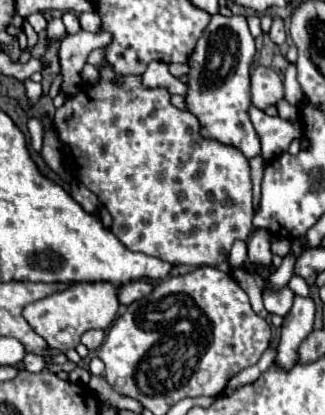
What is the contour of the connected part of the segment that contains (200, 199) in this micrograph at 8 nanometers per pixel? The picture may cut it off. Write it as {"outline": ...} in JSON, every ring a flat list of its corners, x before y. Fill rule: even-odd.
{"outline":[[102,66,100,70,100,82,94,84,94,86,88,86,84,92,78,92,74,96,70,96,62,108,56,110,54,114,54,128,60,136,60,142,62,142,62,148,64,148,64,154,66,158,70,160,78,180,88,188,92,190,98,200,108,208,108,212,112,214,112,232,116,234,116,238,130,250,134,252,142,252,142,254,148,254,148,256,156,256,156,258,162,258,170,264,176,264,176,266,218,266,222,264,228,254,230,254,230,248,234,244,234,240,248,240,248,236,252,234,252,216,254,216,254,208,252,208,252,182,250,182,250,166,248,166,248,160,244,154,240,154,240,150,232,148,232,146,224,146,216,140,206,140,200,136,200,124,196,120,196,116,192,116,190,112,184,112,184,110,178,110,170,104,170,94,164,90,164,88,154,88,154,90,148,90,140,84,140,76,116,76,108,66],[118,100,118,106,108,112,110,118,112,114,116,114,114,122,100,122,98,120,98,112,96,108,100,108,98,104,104,104,104,102,116,102]]}

